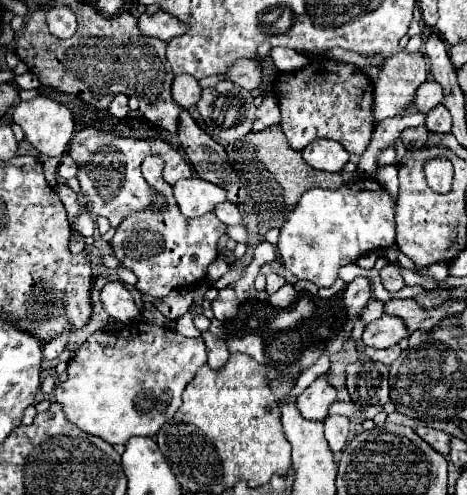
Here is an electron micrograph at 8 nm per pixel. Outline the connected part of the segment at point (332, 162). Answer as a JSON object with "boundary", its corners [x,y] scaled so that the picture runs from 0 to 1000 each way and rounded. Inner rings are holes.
{"boundary":[[[679,279],[649,303],[649,323],[679,343],[730,347],[747,323],[747,307],[722,283]]]}

